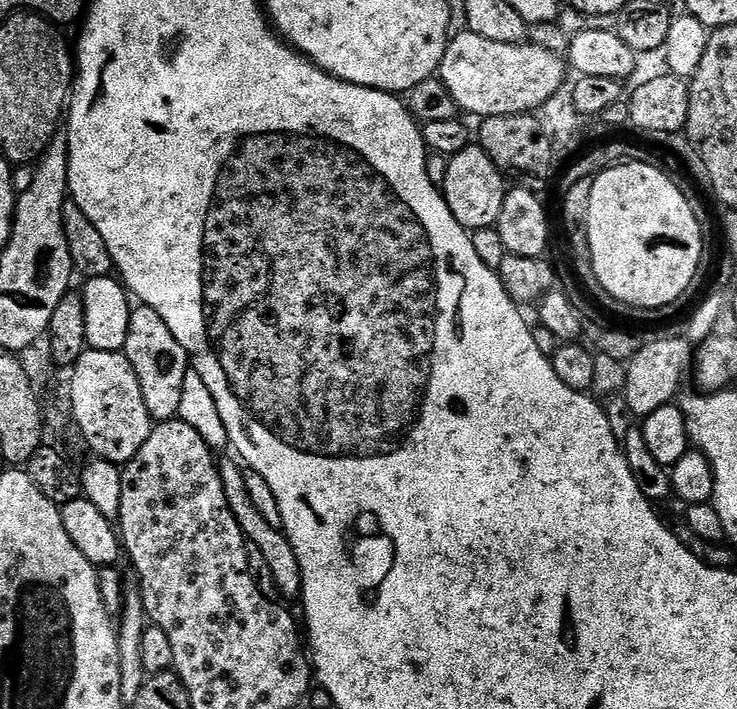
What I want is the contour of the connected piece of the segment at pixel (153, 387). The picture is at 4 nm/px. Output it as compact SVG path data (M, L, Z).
M133 307L122 351L130 366L134 366L138 386L142 386L142 398L146 398L146 410L153 421L177 419L183 379L190 369L190 357L178 338L170 334L170 326L166 326L166 322L162 322L160 315L152 308Z

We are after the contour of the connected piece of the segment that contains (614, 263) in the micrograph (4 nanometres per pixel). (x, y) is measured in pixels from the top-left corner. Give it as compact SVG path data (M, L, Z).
M652 162L647 164L619 164L592 180L586 227L588 229L588 245L592 255L594 274L602 286L602 290L606 290L606 294L610 294L618 302L629 304L631 308L647 310L658 306L666 306L668 303L674 302L674 298L682 298L682 294L693 287L691 284L695 282L696 271L700 268L700 255L704 252L704 236L700 233L703 232L702 226L698 222L698 218L694 218L691 199L687 195L684 197L683 190L672 180L675 179L669 173L663 172L661 168Z

